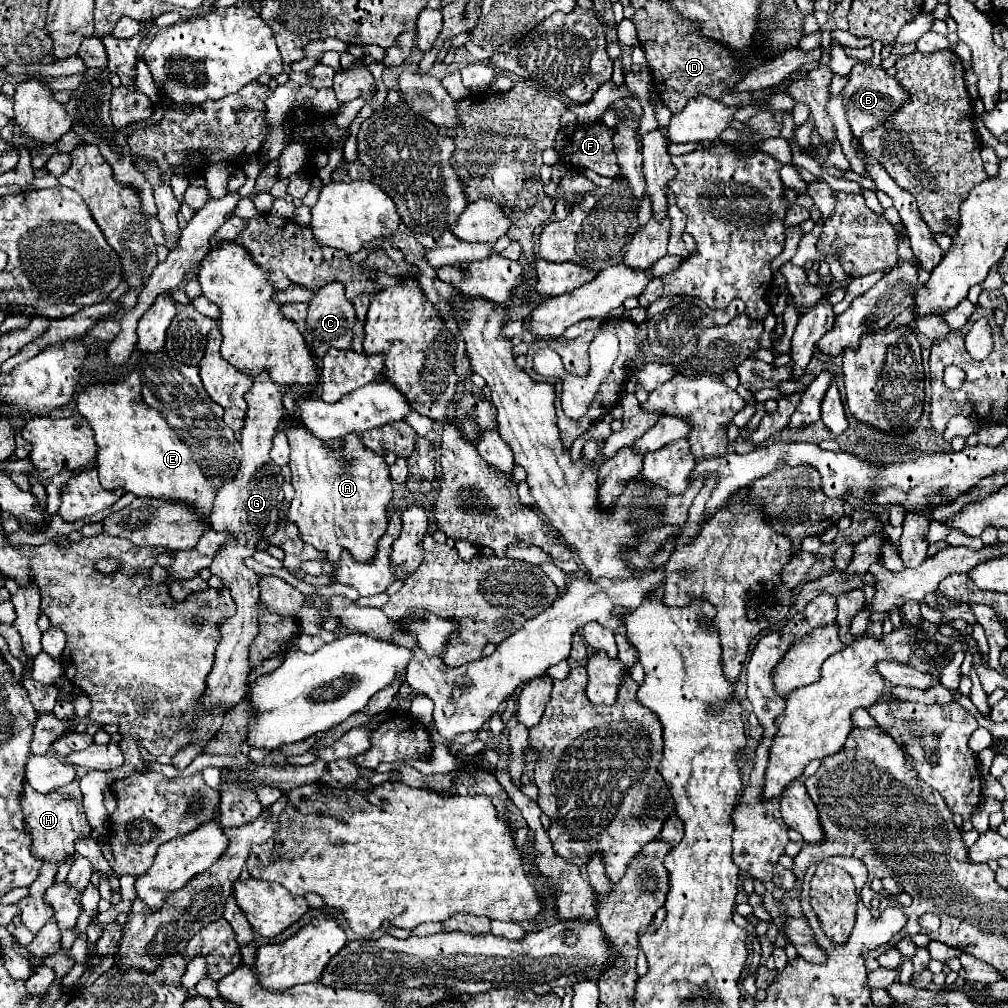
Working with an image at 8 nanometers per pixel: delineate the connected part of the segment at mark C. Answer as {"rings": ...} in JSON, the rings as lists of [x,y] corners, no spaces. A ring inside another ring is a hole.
{"rings":[[[329,282],[321,286],[309,300],[309,310],[305,320],[305,330],[311,334],[311,346],[313,346],[315,358],[321,360],[329,348],[339,348],[339,350],[349,348],[353,338],[353,332],[351,332],[353,326],[355,326],[355,310],[353,310],[353,304],[345,298],[345,290],[341,282]]]}

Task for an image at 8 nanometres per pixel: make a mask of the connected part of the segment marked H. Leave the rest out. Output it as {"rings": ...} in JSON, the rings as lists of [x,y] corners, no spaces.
{"rings":[[[73,780],[57,790],[51,790],[47,794],[39,794],[33,788],[25,786],[25,796],[21,796],[21,806],[25,814],[25,830],[31,834],[33,840],[33,856],[39,860],[51,860],[57,864],[63,864],[67,856],[75,852],[75,840],[85,838],[85,834],[91,834],[91,826],[85,816],[83,808],[83,794],[79,788],[79,782]]]}

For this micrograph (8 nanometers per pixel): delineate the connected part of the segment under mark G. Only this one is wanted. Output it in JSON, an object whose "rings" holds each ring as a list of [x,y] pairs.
{"rings":[[[259,374],[253,382],[253,388],[245,394],[245,400],[247,400],[247,416],[245,416],[245,426],[241,430],[241,446],[243,446],[243,460],[241,460],[241,466],[239,466],[239,472],[237,476],[227,482],[215,496],[215,506],[213,506],[213,514],[209,518],[209,524],[213,530],[217,532],[227,532],[235,538],[235,542],[227,542],[219,552],[217,556],[213,558],[211,562],[211,574],[221,578],[223,584],[231,590],[231,596],[235,600],[235,606],[237,606],[237,614],[233,618],[227,618],[219,630],[221,630],[221,642],[217,646],[217,652],[215,652],[215,664],[213,664],[213,670],[209,672],[207,676],[207,690],[205,694],[201,696],[201,708],[203,710],[213,710],[215,706],[219,708],[233,708],[237,706],[243,698],[245,698],[245,690],[247,690],[247,676],[249,676],[249,646],[253,642],[253,638],[257,636],[259,632],[259,612],[257,612],[257,606],[259,606],[259,576],[249,570],[243,560],[253,556],[255,550],[257,550],[257,544],[265,540],[265,536],[273,536],[275,530],[277,530],[277,524],[279,524],[279,506],[283,502],[283,476],[281,476],[281,468],[275,466],[269,458],[269,452],[271,452],[271,442],[273,442],[273,436],[277,432],[277,426],[279,422],[283,420],[283,400],[281,400],[281,386],[273,384],[273,380],[269,378],[269,374]]]}

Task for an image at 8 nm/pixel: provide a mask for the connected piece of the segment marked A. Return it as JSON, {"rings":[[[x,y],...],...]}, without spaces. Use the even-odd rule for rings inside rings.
{"rings":[[[291,426],[289,430],[285,430],[285,434],[289,438],[289,448],[291,448],[291,462],[289,462],[293,474],[291,484],[295,486],[295,498],[289,506],[287,516],[299,528],[301,540],[325,552],[325,558],[335,566],[331,578],[335,578],[337,574],[339,556],[343,550],[349,550],[349,554],[359,562],[371,562],[377,552],[377,542],[381,534],[385,534],[387,530],[387,504],[393,496],[389,466],[385,464],[383,456],[365,448],[357,434],[345,436],[343,448],[325,446],[319,438],[313,438],[313,434],[301,426]]]}

